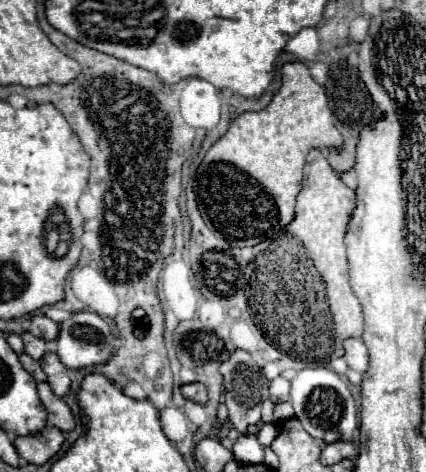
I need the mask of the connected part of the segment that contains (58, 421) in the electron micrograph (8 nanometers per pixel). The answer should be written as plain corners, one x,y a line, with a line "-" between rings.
47,382
39,384
37,388
39,388
41,402
43,402
43,406
45,406
47,412
49,412
49,418
47,418
49,424
55,426
55,428
59,428
61,432
71,432
71,430
75,428
75,418
73,418
73,414
71,414
71,410
69,410
67,402
65,402
63,398
57,398
57,396
51,392
51,388
49,388

